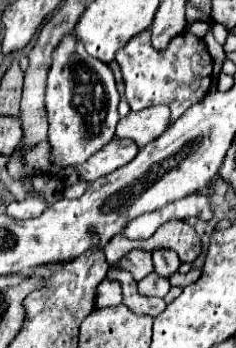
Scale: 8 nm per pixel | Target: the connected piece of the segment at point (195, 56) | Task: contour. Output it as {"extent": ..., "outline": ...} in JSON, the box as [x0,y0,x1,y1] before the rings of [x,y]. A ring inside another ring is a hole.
{"extent":[116,31,212,123],"outline":[[[144,31],[118,51],[116,61],[120,63],[124,75],[124,95],[130,103],[130,109],[140,111],[152,105],[168,105],[172,123],[188,107],[202,101],[212,85],[212,57],[206,49],[206,43],[190,31],[174,37],[168,49],[162,53],[150,45],[150,31]]]}

